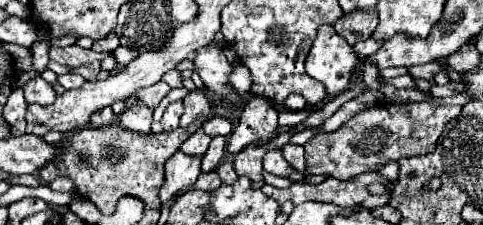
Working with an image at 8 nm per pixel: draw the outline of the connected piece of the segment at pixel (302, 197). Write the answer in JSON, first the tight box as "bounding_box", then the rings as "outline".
{"bounding_box":[261,173,391,209],"outline":[[[361,173],[359,177],[353,177],[349,181],[337,181],[333,177],[327,177],[319,185],[307,185],[307,183],[291,183],[287,189],[277,189],[273,185],[263,185],[261,191],[269,197],[273,197],[279,205],[291,201],[293,205],[301,205],[305,201],[325,201],[325,203],[337,203],[337,205],[365,205],[367,209],[375,209],[379,205],[387,205],[389,193],[375,197],[367,193],[367,185],[371,183],[385,183],[391,185],[385,177],[379,173]]]}

